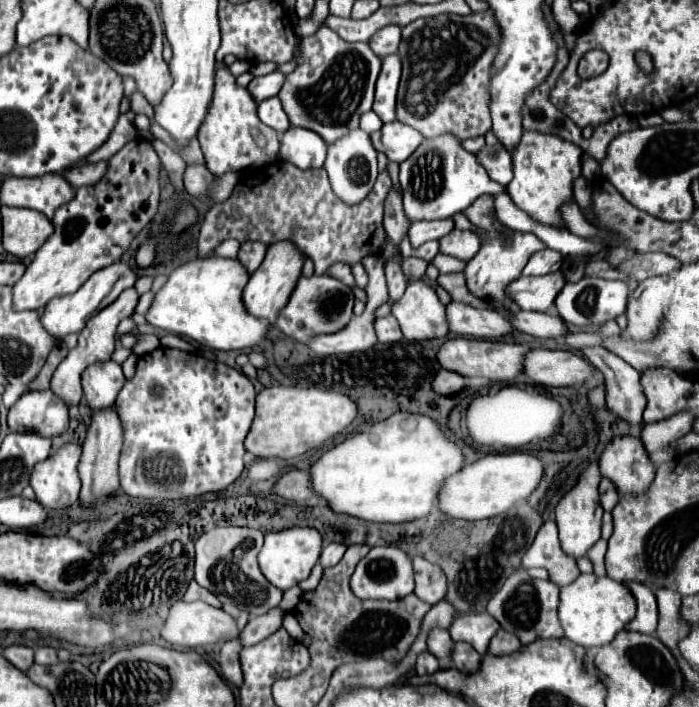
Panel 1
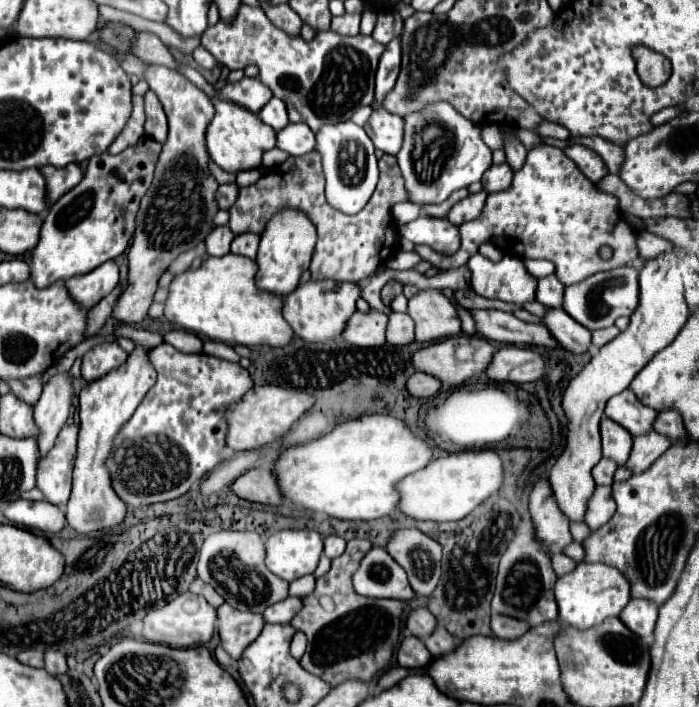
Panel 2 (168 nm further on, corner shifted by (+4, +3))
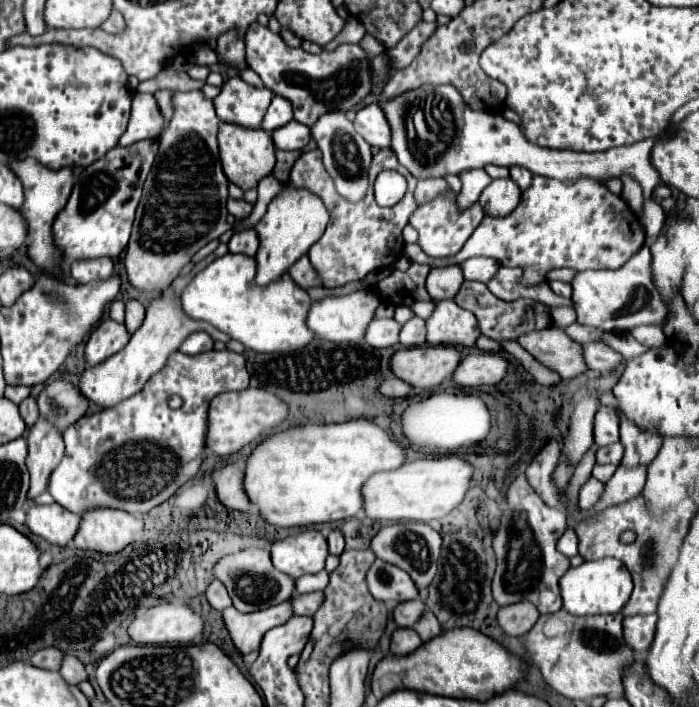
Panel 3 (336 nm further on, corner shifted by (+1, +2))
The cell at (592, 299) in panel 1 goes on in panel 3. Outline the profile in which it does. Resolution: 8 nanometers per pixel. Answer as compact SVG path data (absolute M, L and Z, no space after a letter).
M643 245L639 253L635 253L621 269L615 271L581 271L571 281L573 287L573 303L577 311L577 323L597 327L611 333L629 331L635 325L661 325L665 319L665 305L651 283L651 253L649 247Z

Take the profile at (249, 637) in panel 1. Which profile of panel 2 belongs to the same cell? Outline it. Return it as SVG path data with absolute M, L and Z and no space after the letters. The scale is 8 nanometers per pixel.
M288 596L286 600L276 602L276 604L272 604L270 608L266 608L264 618L266 618L268 624L286 624L286 622L290 622L300 610L302 610L302 598Z

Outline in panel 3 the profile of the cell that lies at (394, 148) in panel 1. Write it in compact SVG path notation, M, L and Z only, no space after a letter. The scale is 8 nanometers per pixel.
M371 103L357 111L355 129L365 137L369 145L379 149L391 147L391 129L389 129L389 123L385 121L383 109L379 107L379 103Z

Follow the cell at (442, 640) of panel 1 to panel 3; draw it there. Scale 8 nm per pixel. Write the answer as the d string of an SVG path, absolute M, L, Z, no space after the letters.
M413 599L413 601L405 601L399 603L393 611L393 619L397 623L397 627L413 627L425 613L425 603L421 599Z

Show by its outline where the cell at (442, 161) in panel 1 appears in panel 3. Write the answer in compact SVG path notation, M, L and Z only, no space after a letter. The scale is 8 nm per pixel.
M423 85L421 89L407 91L387 103L379 103L385 111L387 121L391 123L393 143L399 163L407 167L417 179L429 177L447 177L461 175L463 171L481 169L487 163L495 165L521 165L527 167L533 175L545 175L553 179L577 179L577 177L593 177L603 181L607 177L621 177L629 173L635 177L645 193L645 199L651 197L653 189L659 185L659 175L651 167L649 153L655 139L639 141L627 147L615 147L601 153L579 153L567 149L547 149L529 143L519 125L503 119L495 113L473 111L465 105L463 97L453 85Z

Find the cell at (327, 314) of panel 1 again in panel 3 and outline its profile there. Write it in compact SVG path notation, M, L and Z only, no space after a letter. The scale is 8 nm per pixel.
M359 289L355 293L343 297L325 297L321 301L313 301L307 313L307 327L321 339L333 343L355 343L361 341L369 321L373 319L373 311L379 307L381 299L371 289Z

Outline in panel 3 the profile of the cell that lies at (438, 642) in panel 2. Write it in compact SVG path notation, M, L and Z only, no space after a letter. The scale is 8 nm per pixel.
M425 611L425 615L421 617L421 621L415 625L415 629L417 629L419 637L423 639L423 643L441 635L441 625L439 625L437 617L431 611Z

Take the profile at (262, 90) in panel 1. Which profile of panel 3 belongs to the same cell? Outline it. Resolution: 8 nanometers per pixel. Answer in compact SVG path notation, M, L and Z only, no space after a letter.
M233 77L221 87L221 93L215 97L213 103L221 121L231 121L235 125L255 129L261 127L271 99L273 93L267 87L259 89L239 77Z

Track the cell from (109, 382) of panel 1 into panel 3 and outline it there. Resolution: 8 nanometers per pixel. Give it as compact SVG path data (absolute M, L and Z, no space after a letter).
M103 319L85 345L85 361L91 367L99 365L117 351L121 351L127 343L129 343L129 333L125 325L119 325L111 319Z

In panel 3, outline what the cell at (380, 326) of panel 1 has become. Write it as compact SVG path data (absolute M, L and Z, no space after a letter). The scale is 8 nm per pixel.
M419 317L409 319L399 333L399 343L405 347L415 347L425 343L425 321Z

